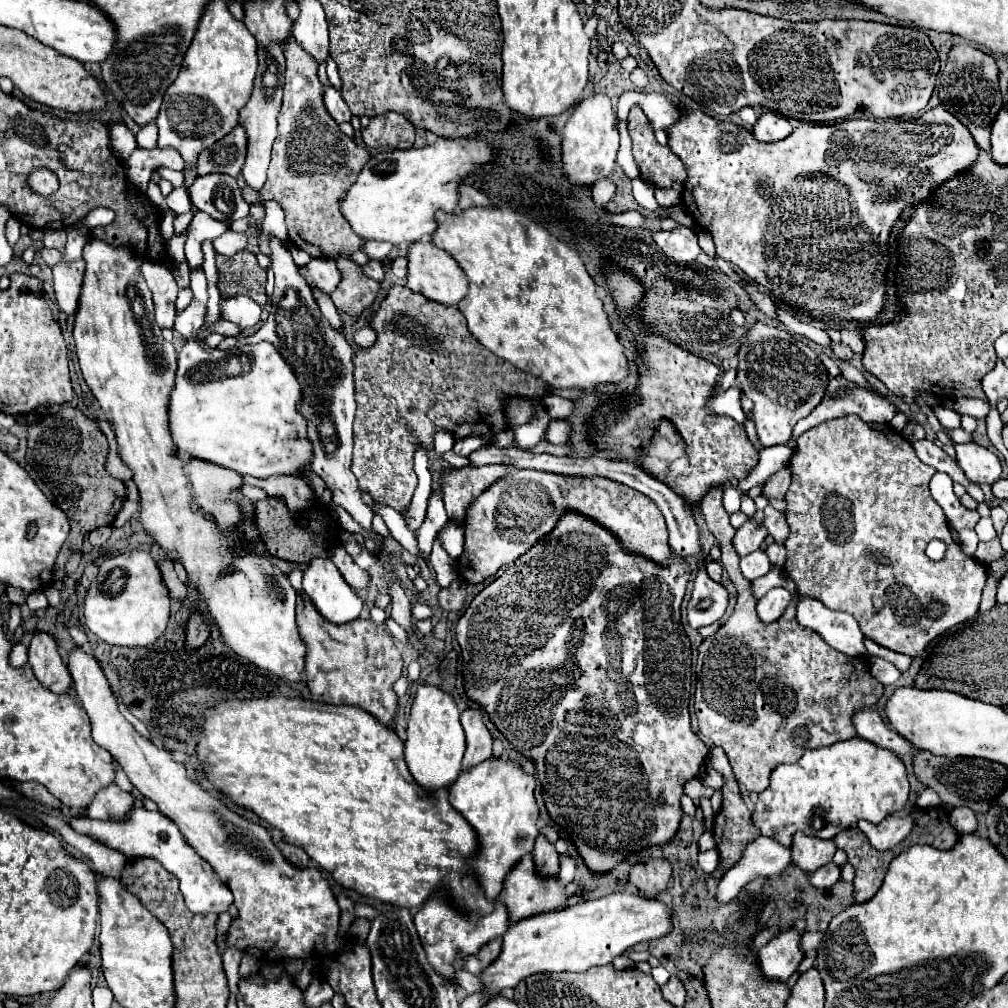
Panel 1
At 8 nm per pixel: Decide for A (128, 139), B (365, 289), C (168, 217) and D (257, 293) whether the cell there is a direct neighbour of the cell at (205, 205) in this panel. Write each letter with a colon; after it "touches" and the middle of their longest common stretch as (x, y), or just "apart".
A: apart
B: touches (243, 198)
C: apart
D: apart

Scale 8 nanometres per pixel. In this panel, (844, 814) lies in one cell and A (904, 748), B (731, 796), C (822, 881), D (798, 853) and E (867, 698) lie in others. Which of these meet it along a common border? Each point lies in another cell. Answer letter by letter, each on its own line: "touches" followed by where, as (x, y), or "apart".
A: touches (879, 746)
B: touches (754, 824)
C: apart
D: touches (808, 835)
E: touches (802, 755)

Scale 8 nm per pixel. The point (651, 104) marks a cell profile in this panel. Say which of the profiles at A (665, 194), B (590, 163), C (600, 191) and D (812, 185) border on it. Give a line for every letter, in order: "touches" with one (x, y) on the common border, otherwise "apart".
A: apart
B: touches (616, 113)
C: apart
D: touches (676, 121)

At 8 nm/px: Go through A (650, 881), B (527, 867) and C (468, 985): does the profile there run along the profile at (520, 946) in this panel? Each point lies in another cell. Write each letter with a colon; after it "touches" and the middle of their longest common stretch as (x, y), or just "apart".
A: touches (643, 896)
B: touches (538, 913)
C: touches (481, 981)

